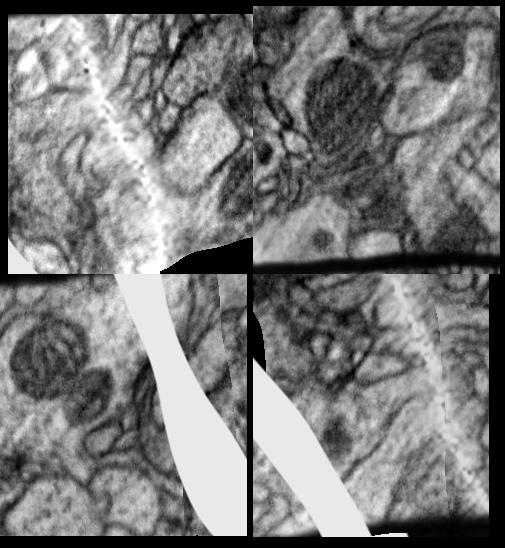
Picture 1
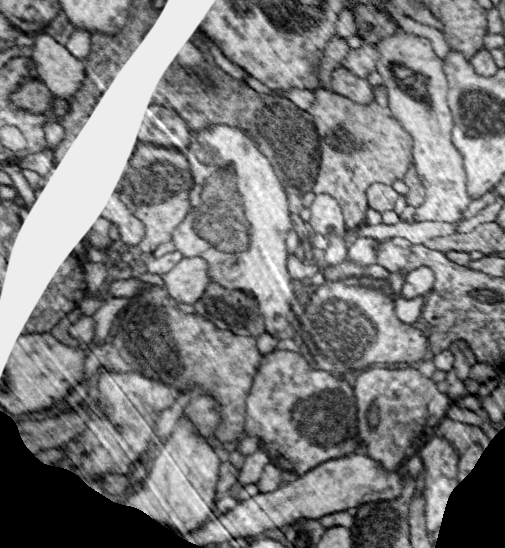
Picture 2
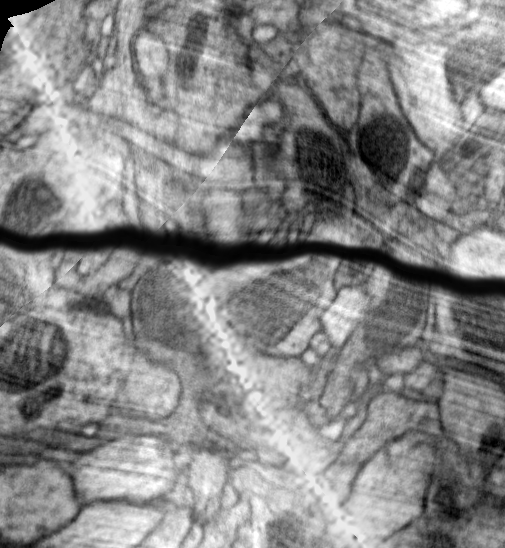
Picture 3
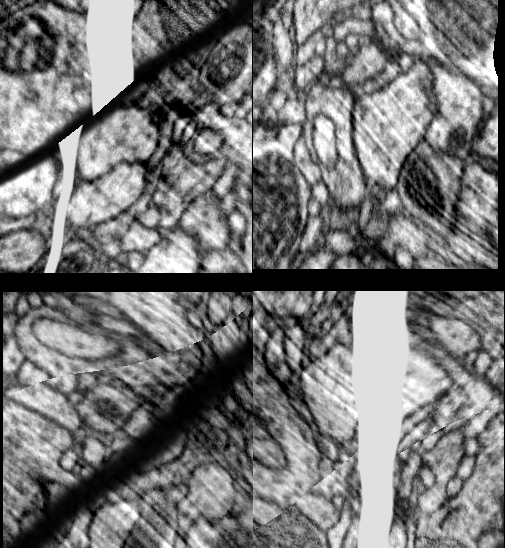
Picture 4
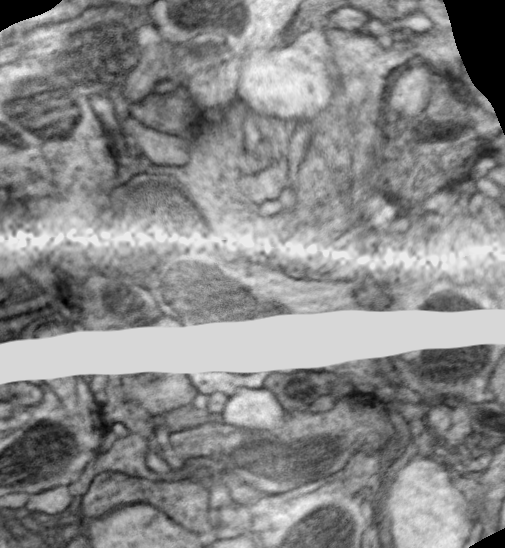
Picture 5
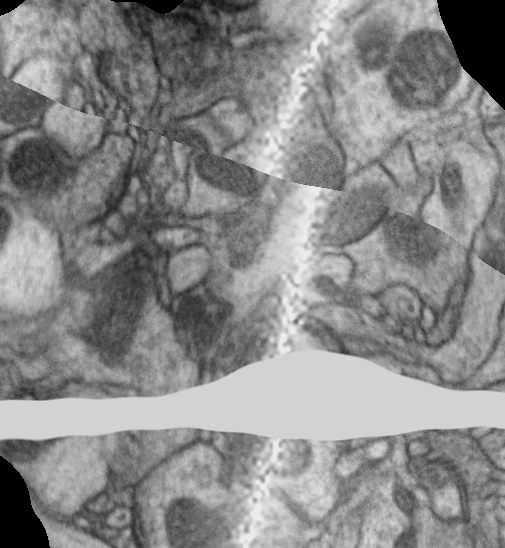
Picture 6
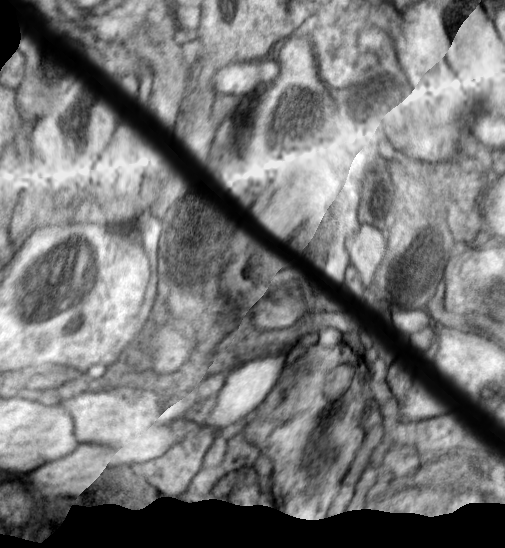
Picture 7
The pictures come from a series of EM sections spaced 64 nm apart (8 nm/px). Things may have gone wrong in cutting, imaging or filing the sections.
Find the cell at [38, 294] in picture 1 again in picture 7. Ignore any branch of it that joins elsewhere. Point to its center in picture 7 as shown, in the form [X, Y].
[87, 212]

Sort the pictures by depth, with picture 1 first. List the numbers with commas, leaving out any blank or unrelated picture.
1, 6, 2, 7, 3, 5, 4

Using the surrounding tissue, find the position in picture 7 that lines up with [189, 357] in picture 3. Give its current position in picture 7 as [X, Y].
[210, 304]

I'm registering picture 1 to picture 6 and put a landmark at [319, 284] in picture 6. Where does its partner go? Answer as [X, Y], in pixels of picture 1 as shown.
[267, 155]

